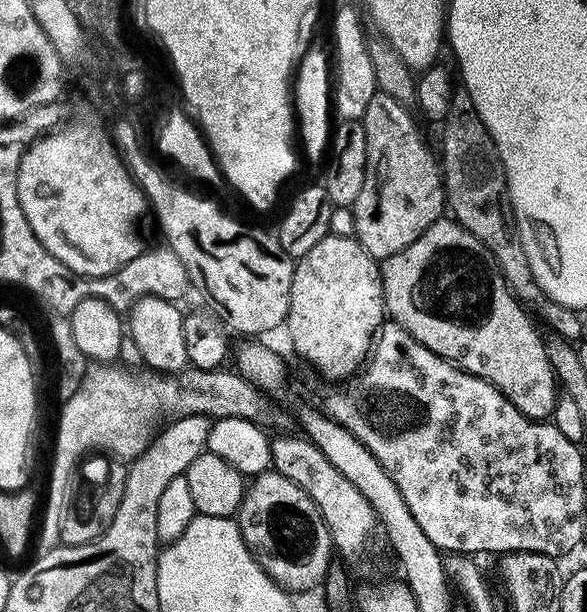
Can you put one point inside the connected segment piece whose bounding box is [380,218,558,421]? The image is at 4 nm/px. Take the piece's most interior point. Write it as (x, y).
(445, 289)

